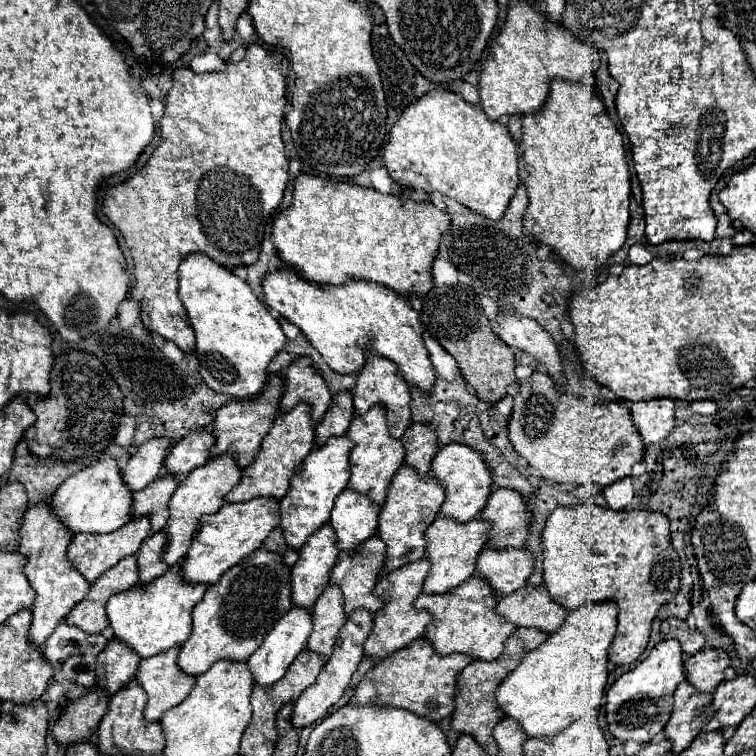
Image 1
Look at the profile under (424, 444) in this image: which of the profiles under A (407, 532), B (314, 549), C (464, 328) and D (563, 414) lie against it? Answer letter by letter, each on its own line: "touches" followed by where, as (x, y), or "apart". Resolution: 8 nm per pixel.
A: touches (416, 470)
B: apart
C: apart
D: apart

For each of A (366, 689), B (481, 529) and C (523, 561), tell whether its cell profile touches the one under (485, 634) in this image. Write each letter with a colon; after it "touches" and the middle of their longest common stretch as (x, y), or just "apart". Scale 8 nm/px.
A: touches (446, 654)
B: touches (450, 589)
C: touches (488, 582)

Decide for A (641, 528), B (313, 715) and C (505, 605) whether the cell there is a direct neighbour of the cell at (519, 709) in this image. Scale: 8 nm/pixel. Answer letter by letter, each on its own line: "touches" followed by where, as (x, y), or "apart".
A: touches (617, 615)
B: apart
C: touches (560, 625)

